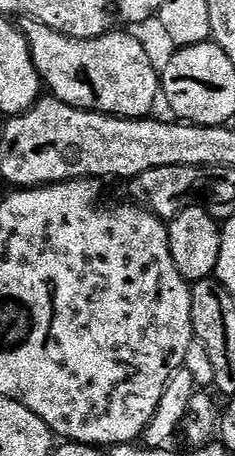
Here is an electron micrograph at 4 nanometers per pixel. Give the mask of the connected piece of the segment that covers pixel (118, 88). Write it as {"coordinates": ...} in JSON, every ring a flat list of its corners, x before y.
{"coordinates":[[33,20,21,23,20,29,30,45,30,55,36,64,36,72,42,78,45,89,74,109,92,113,110,114,113,118,145,118,151,113,154,101,160,98,160,71,153,66,148,52,133,33,107,32,98,38,70,38,44,24]]}

